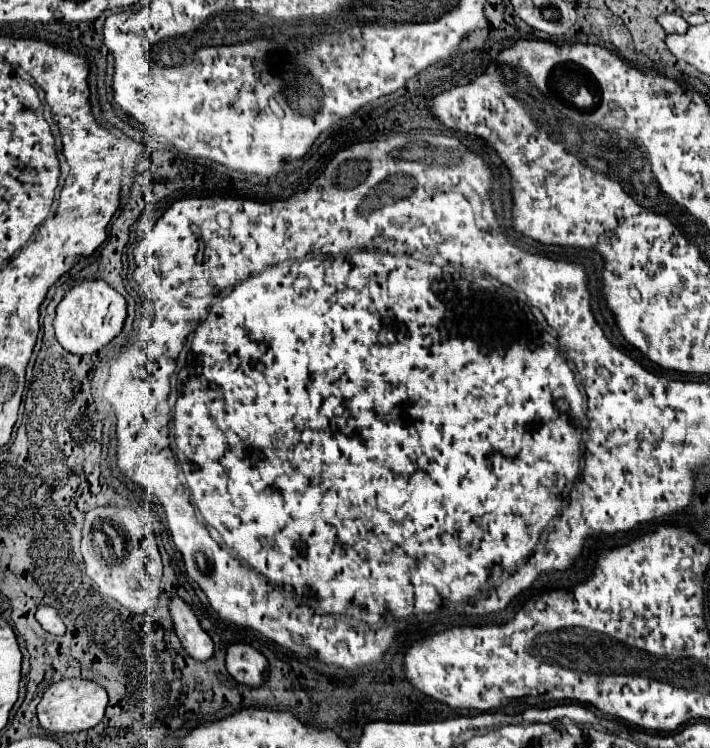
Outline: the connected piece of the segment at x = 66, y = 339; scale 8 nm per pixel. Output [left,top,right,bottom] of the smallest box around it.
[54,280,126,354]

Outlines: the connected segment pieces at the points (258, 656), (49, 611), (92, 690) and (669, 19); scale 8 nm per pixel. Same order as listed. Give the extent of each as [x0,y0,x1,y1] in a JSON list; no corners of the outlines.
[[226,644,268,686],[36,606,66,634],[38,678,108,732],[658,14,688,34]]

